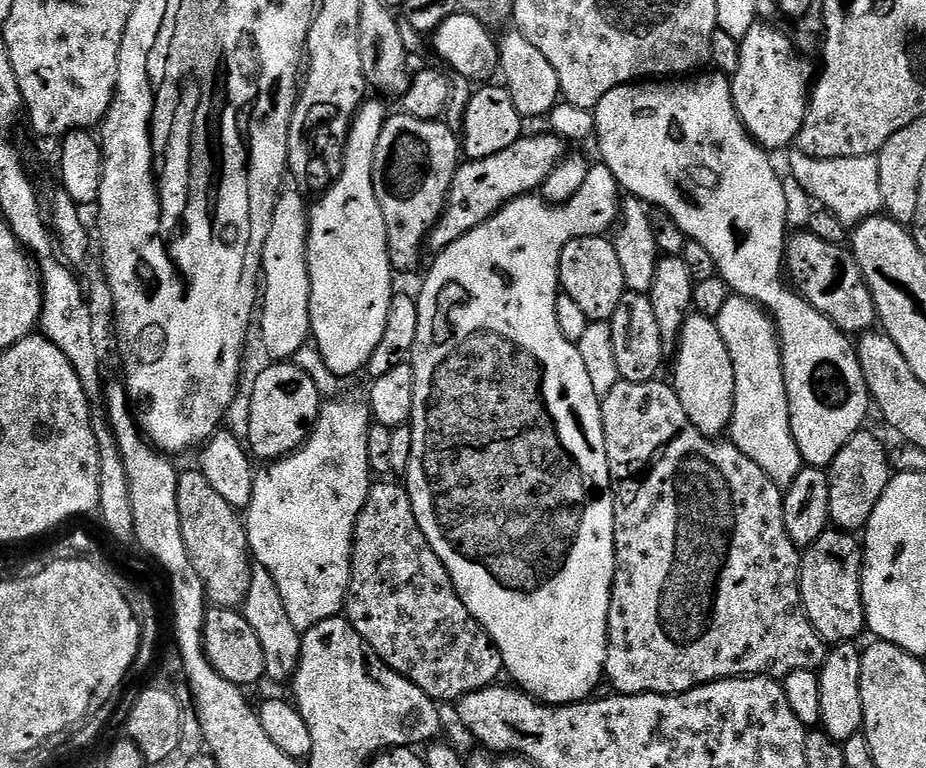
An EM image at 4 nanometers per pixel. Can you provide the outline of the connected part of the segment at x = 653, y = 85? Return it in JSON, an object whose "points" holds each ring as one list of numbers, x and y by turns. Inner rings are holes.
{"points":[[696,74,691,78,681,79,679,82,633,82,610,90,610,94,601,98,598,106,594,109,596,119,594,140,600,143,599,159,611,170,616,183,627,195,636,196,645,204,655,206,659,211,666,213,683,230,689,240,696,240,702,246,706,246,710,258,714,258,718,276,725,281,735,295,744,296,748,300,755,300,771,316,780,337,784,381,786,382,788,405,790,406,790,426,794,438,798,442,798,450,802,454,805,465,827,469,828,465,832,463,832,459,838,454,838,450,842,450,842,446,846,446,846,442,850,442,853,434,865,427,864,419,868,416,868,408,870,412,868,387,866,386,866,378,862,374,862,366,858,362,856,346,850,339,849,333,842,331,834,322,830,322,830,318,826,318,817,308,810,306,808,300,786,283,782,273,786,268,786,233,790,227,787,220,786,194,783,193,781,173,776,173,776,168,772,165,771,158,768,157,771,155,761,148,753,140,751,134,745,130,742,118,732,101,732,86,729,77,723,74,700,75,704,74]]}

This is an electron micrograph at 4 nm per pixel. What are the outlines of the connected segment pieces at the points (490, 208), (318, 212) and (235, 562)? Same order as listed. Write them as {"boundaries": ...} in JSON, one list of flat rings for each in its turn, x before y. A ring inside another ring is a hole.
{"boundaries":[[[555,134,548,136,521,135,514,146,506,146,499,154,490,154,490,158,481,160,465,159,456,169,452,185,448,191,448,201,444,204,444,212,433,226,426,241,427,251,435,254,446,250,458,238,462,238,470,230,482,226,504,205,519,196,535,193,546,182,550,170,558,166,566,155,565,141]],[[365,99,356,112,344,146,344,167,332,185,317,199,321,200,311,205,308,213,311,339,314,344,316,340,321,362,336,376,352,376,355,372,363,373,367,369,370,354,374,354,374,349,386,330,386,313,390,311,390,298,394,295,394,269,388,257,386,218,382,218,382,206,378,206,372,177,378,134,390,112,389,109,384,109,383,99,375,99]],[[199,470,181,471,180,481,176,487,178,494,178,522,182,522,182,542,186,542,186,550,190,554,190,562,194,562,194,570,198,570,198,578,204,583,204,595,209,605,218,608,239,609,246,598,246,590,250,590,250,578,254,561,248,550,248,530,241,513,206,478]]]}

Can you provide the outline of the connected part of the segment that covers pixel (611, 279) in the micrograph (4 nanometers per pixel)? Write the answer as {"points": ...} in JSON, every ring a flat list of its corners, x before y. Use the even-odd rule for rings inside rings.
{"points":[[603,235,571,240,560,252,558,288,583,310,589,322,611,321,626,291,618,250,614,250,611,239]]}

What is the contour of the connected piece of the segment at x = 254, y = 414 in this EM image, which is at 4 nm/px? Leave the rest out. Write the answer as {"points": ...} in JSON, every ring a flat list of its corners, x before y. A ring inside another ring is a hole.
{"points":[[272,362,269,365,257,374,252,384,252,397,248,400,246,444,257,461,264,460,260,462,280,460,303,446,312,432,322,403,320,388,306,369,299,368,296,362]]}

